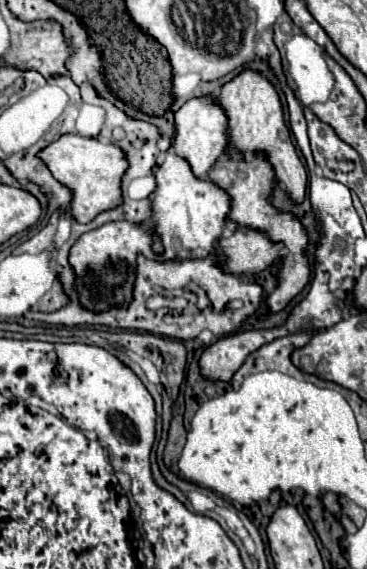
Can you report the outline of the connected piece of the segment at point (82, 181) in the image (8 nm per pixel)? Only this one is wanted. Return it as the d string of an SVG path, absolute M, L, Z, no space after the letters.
M62 134L56 142L50 142L46 148L38 152L38 158L48 166L52 176L72 192L72 200L68 206L68 214L86 224L94 220L100 212L116 208L122 204L120 180L128 168L124 152L108 142L100 142L96 138L84 138L78 134Z

